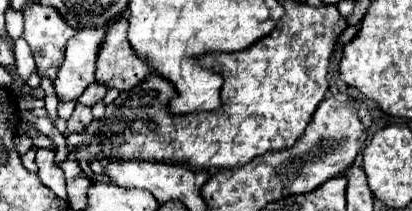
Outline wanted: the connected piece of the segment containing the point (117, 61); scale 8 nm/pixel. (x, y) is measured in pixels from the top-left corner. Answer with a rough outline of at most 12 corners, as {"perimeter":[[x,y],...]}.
{"perimeter":[[118,20],[98,52],[96,80],[128,92],[150,74]]}

